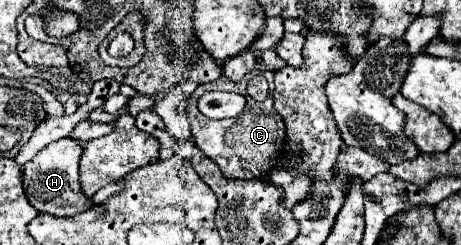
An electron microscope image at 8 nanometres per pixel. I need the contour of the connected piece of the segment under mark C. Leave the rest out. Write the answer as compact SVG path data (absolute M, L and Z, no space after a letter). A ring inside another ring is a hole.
M264 71L262 75L270 81L270 97L264 103L256 103L252 97L246 95L246 83L244 81L240 81L240 85L238 85L238 83L234 83L234 81L230 81L228 77L222 75L220 79L216 79L212 83L198 85L198 89L188 97L188 101L184 105L184 115L190 121L192 139L194 139L196 147L202 149L202 153L208 159L218 163L222 173L226 177L230 177L230 179L258 179L258 177L264 177L266 173L270 173L272 167L274 167L276 157L282 151L282 143L286 139L284 121L278 115L278 111L274 109L274 101L272 101L272 91L274 91L272 79L274 79L274 73ZM206 91L232 91L232 93L240 93L240 95L246 97L246 107L244 107L244 111L236 119L222 119L222 121L208 119L196 107L198 99Z

